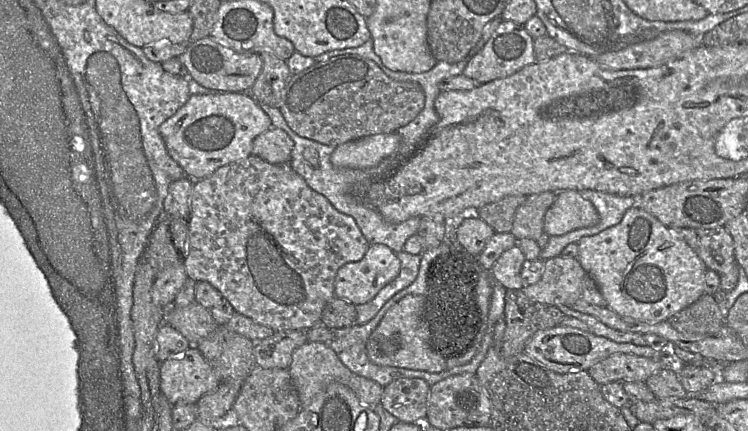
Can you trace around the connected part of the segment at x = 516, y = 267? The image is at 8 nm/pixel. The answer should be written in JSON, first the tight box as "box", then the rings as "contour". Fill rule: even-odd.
{"box":[491,244,526,290],"contour":[[[518,244],[506,250],[491,269],[493,281],[499,282],[506,290],[522,289],[523,283],[520,273],[525,260],[526,258]]]}

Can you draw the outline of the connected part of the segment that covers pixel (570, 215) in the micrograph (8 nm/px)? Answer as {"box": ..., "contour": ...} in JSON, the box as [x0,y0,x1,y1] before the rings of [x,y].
{"box":[543,190,599,236],"contour":[[[575,190],[556,194],[556,199],[544,216],[543,231],[551,236],[562,236],[573,230],[594,226],[599,215],[594,205]]]}

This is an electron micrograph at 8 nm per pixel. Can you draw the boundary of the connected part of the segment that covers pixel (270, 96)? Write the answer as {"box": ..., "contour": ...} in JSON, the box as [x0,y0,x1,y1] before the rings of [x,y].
{"box":[250,52,291,108],"contour":[[[267,52],[257,54],[263,60],[263,68],[250,94],[259,104],[280,108],[282,91],[291,75],[287,61]]]}

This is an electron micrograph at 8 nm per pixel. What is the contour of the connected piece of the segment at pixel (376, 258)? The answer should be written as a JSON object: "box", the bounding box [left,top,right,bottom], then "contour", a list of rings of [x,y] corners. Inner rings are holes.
{"box":[335,244,400,305],"contour":[[[384,244],[369,245],[364,257],[343,265],[336,274],[335,296],[353,305],[371,301],[400,272],[399,258]]]}

